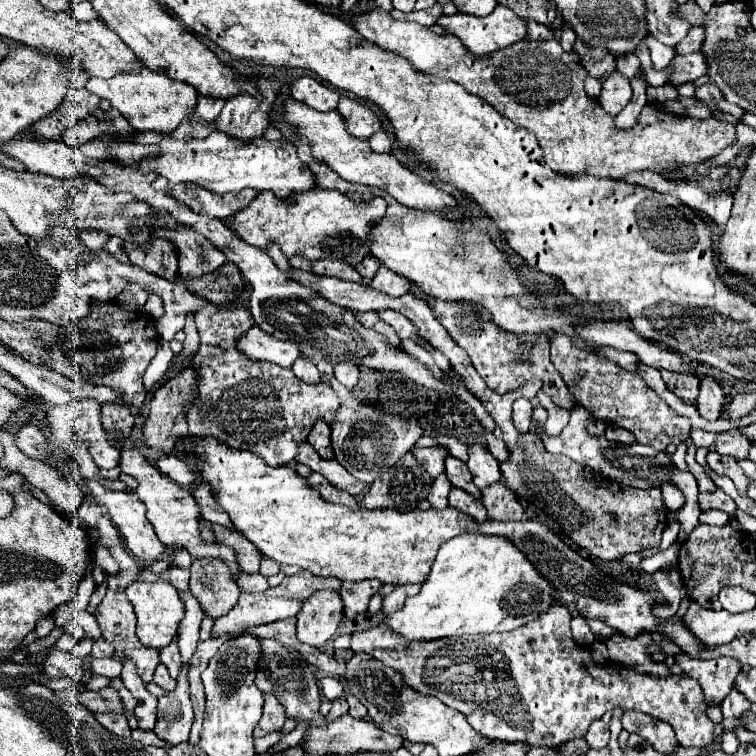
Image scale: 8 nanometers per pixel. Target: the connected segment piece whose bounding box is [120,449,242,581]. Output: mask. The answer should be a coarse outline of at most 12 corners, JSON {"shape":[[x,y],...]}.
{"shape":[[124,449],[122,471],[140,483],[158,539],[192,559],[220,559],[236,581],[232,547],[200,537],[192,491],[164,477],[138,449]]}

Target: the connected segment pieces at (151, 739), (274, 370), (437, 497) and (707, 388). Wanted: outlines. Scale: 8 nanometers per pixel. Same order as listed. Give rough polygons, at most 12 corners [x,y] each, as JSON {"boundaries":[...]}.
{"boundaries":[[[132,731],[132,739],[144,745],[168,747],[154,731]],[[238,303],[194,313],[190,437],[288,465],[340,399],[252,361]],[[442,473],[434,479],[428,501],[434,509],[448,507],[452,485]],[[708,375],[696,403],[706,421],[722,415],[726,395]]]}

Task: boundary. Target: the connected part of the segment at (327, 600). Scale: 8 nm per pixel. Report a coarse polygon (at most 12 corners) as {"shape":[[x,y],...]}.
{"shape":[[338,591],[312,593],[296,615],[298,639],[324,647],[342,619]]}

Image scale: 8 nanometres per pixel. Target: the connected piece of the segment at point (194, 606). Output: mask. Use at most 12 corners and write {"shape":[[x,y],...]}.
{"shape":[[178,591],[186,615],[180,625],[180,647],[186,675],[188,659],[198,645],[204,611],[188,591]]}

